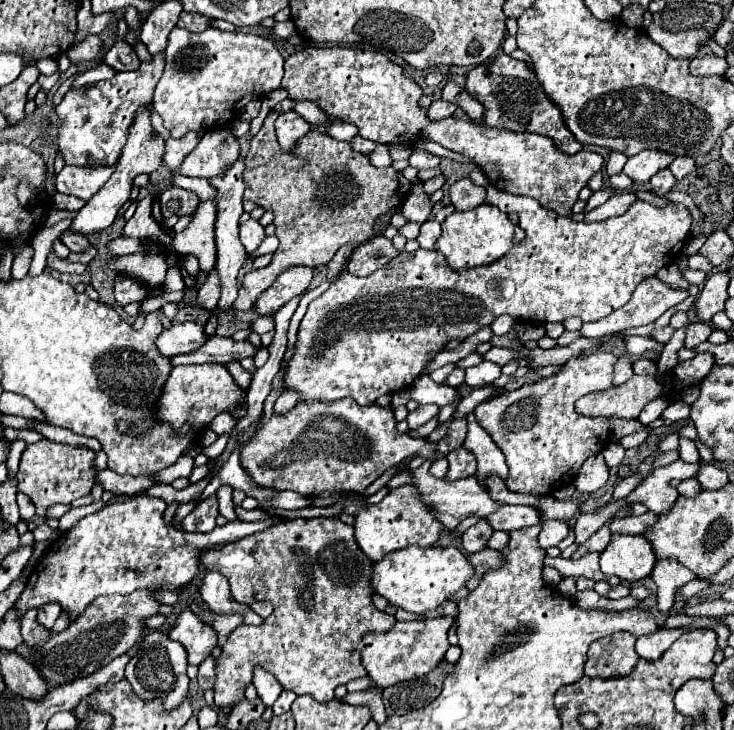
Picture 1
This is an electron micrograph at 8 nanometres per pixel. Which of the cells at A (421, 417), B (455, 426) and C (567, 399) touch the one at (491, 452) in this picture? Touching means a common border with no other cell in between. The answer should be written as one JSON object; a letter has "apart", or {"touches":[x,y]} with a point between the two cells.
{"A":"apart","B":{"touches":[466,431]},"C":{"touches":[495,444]}}

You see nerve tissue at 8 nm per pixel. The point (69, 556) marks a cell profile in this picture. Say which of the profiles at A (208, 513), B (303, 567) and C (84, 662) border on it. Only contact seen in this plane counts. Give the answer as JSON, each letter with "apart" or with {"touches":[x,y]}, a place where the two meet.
{"A":{"touches":[198,532]},"B":{"touches":[237,540]},"C":{"touches":[110,595]}}

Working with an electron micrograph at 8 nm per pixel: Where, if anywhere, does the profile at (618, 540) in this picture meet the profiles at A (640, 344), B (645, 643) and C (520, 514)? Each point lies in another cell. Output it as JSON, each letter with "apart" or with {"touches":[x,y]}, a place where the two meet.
{"A":"apart","B":"apart","C":"apart"}

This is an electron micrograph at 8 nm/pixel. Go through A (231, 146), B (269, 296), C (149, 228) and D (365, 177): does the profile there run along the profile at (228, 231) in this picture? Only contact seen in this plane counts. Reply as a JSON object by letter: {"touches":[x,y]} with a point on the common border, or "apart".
{"A":{"touches":[225,170]},"B":"apart","C":"apart","D":{"touches":[243,179]}}

